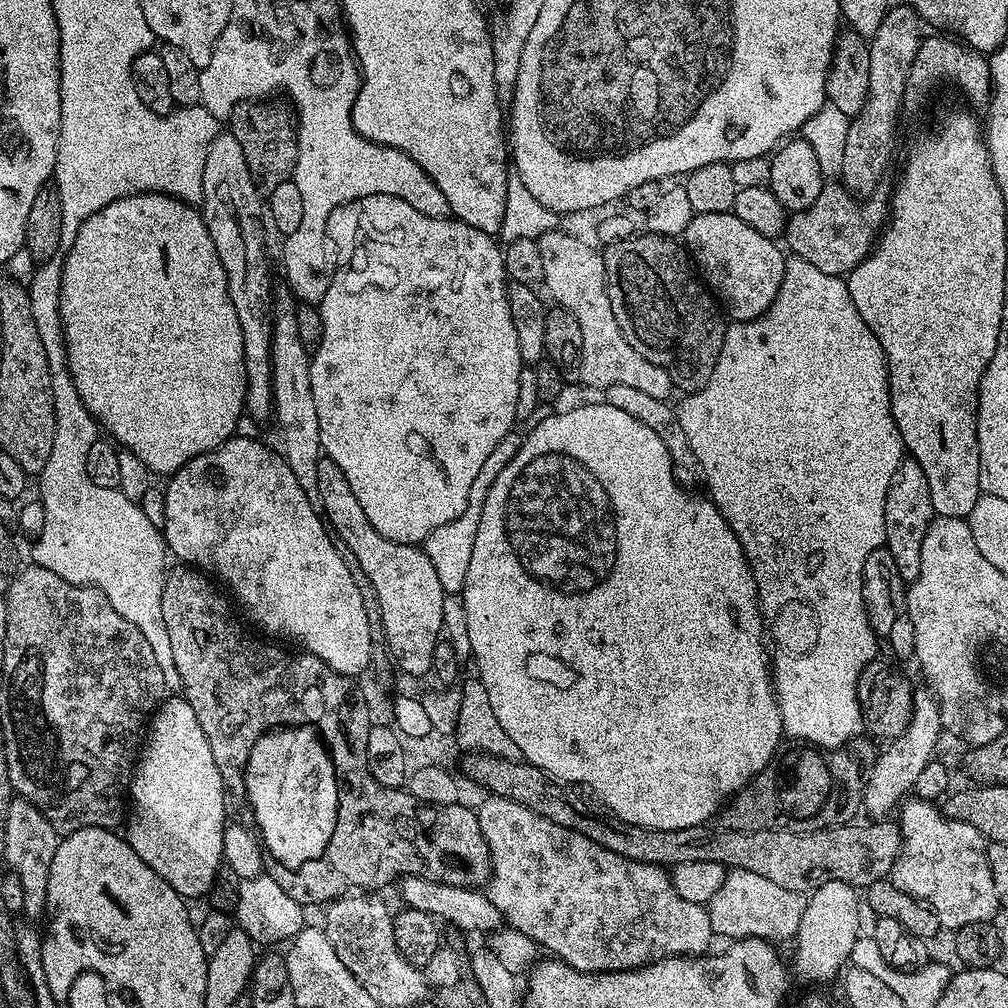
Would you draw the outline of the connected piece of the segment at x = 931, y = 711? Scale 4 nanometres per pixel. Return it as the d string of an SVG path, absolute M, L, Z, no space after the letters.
M917 687L913 694L913 714L909 724L905 726L904 732L899 737L887 745L889 748L885 752L883 749L877 755L876 761L868 772L862 808L865 813L868 811L872 815L869 817L887 817L884 815L892 807L895 809L915 789L918 774L922 774L922 770L926 770L926 766L937 755L936 747L940 744L940 736L942 737L942 718L938 710L938 702L927 687Z

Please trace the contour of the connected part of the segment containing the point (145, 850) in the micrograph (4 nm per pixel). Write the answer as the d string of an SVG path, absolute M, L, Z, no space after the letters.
M172 694L157 707L150 717L130 785L130 811L126 816L126 839L134 854L165 880L182 897L207 897L212 891L218 870L222 867L225 784L214 762L214 750L202 734L198 714L183 695Z

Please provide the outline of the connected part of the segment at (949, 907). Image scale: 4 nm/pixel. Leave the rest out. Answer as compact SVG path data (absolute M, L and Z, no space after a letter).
M909 799L899 812L900 853L890 873L892 884L898 886L898 890L918 898L922 903L929 904L945 929L955 930L970 922L991 921L992 915L1001 911L1001 906L998 894L994 894L994 877L990 875L988 849L983 834L966 822L949 820L930 800Z

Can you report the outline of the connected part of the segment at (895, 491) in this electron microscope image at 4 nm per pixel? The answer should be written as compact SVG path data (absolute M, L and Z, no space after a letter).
M911 458L902 460L887 492L884 536L885 548L893 555L898 572L906 582L914 581L918 576L921 569L922 538L925 537L926 530L935 516L926 474L916 460Z

